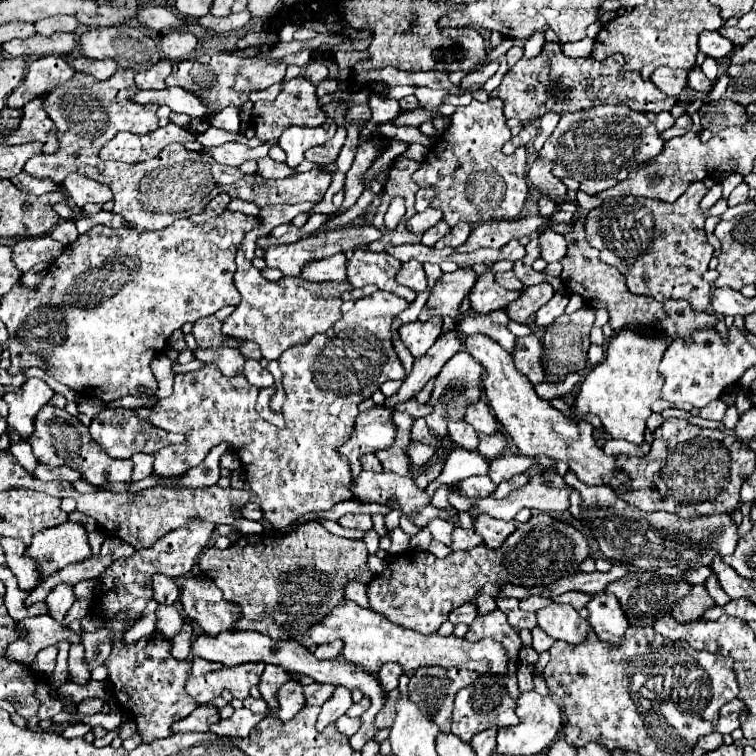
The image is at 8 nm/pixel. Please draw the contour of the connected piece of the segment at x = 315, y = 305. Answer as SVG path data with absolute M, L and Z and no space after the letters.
M298 203L298 205L266 205L260 209L260 219L262 225L258 229L252 229L246 233L238 255L236 255L236 273L234 273L234 283L242 295L240 305L236 311L222 323L222 333L228 337L236 339L250 339L256 341L262 349L262 357L272 361L278 359L288 347L308 343L312 335L324 333L330 329L340 317L340 305L342 305L342 293L352 289L348 281L344 283L312 283L312 281L302 281L302 277L282 277L280 281L268 281L262 277L262 271L252 267L254 259L254 249L256 249L256 239L270 233L276 225L290 223L298 213L302 211L312 211L314 205L310 203Z

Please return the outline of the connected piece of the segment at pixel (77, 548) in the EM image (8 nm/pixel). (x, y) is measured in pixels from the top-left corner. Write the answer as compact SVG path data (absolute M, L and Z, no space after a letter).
M66 521L54 529L38 531L32 537L32 545L26 549L26 555L42 565L44 577L50 577L54 571L90 557L92 547L88 543L84 523Z

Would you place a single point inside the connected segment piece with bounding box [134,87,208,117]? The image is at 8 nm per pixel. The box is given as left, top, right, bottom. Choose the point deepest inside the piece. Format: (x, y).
(178, 99)

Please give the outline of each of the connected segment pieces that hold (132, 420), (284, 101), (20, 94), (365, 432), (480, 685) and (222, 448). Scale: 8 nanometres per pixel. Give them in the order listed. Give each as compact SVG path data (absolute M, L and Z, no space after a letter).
M114 405L102 409L102 411L92 419L90 435L92 435L92 439L94 439L110 457L114 457L114 459L126 459L124 455L134 455L134 453L150 453L150 455L154 455L156 451L160 451L160 449L166 447L166 445L184 441L182 435L168 433L168 431L158 429L156 425L150 425L148 421L140 419L134 409L124 409L124 407L114 407Z
M294 77L292 81L284 83L280 95L276 97L276 101L268 103L268 101L258 101L252 107L252 125L256 131L256 137L260 141L272 141L278 139L282 135L284 129L292 127L292 125L302 125L302 127L312 127L312 125L322 125L324 123L324 113L318 105L318 97L316 97L316 87L306 81L304 77Z
M56 55L32 61L26 77L22 79L22 85L18 85L18 89L14 89L14 93L8 97L8 107L24 107L34 97L46 95L50 89L54 89L54 85L70 81L74 73L76 71Z
M374 405L368 411L362 411L356 417L354 425L354 437L350 437L340 451L348 457L350 467L352 467L352 479L358 477L362 471L360 467L360 457L366 453L376 453L380 449L388 449L394 443L396 429L392 421L392 411L390 407L384 405Z
M482 675L476 681L472 681L468 687L464 687L456 693L456 705L454 705L454 713L452 713L452 733L458 739L468 743L476 733L488 729L490 725L496 729L516 725L518 717L514 711L516 711L516 701L510 699L502 681L496 677L490 677L490 675Z
M220 443L210 451L210 455L202 461L202 465L196 465L194 469L188 469L186 473L178 477L162 477L160 485L164 487L206 487L216 485L220 479L220 457L230 451L230 445Z

